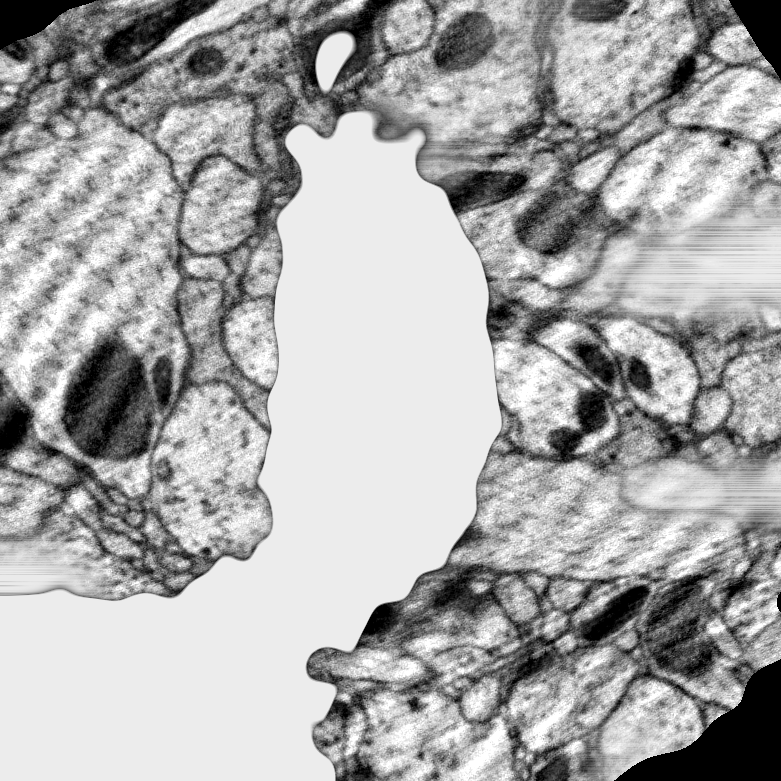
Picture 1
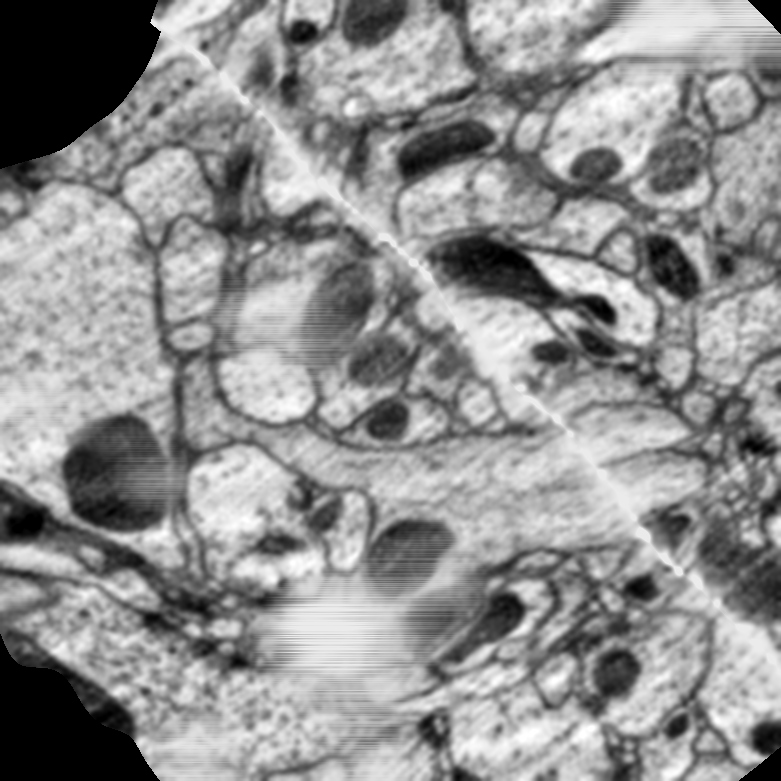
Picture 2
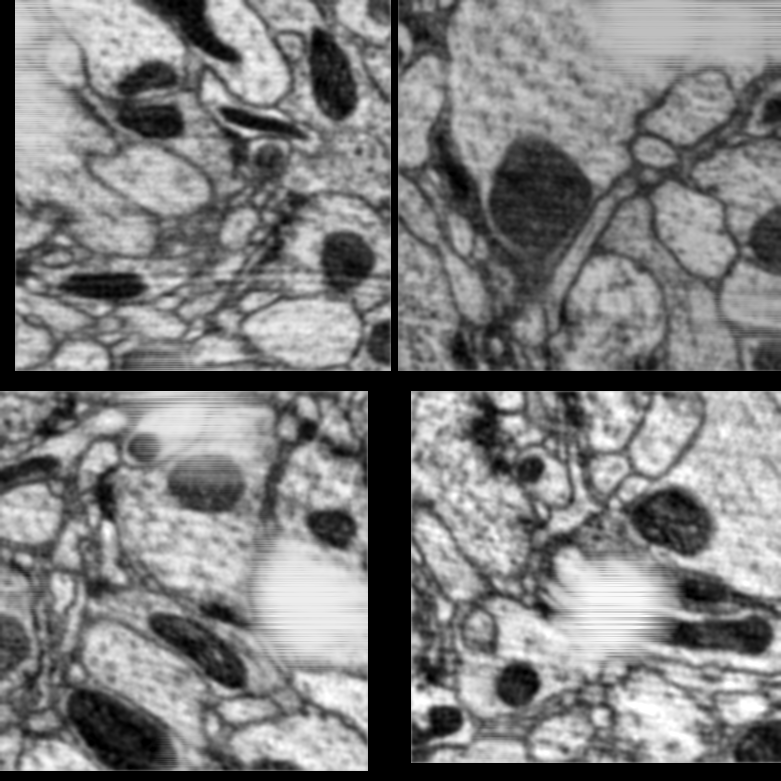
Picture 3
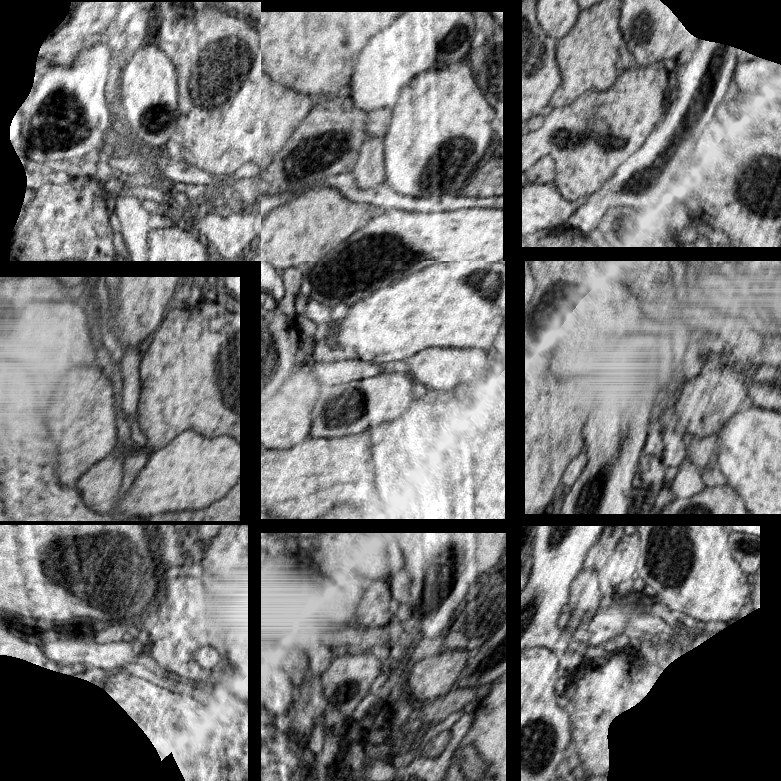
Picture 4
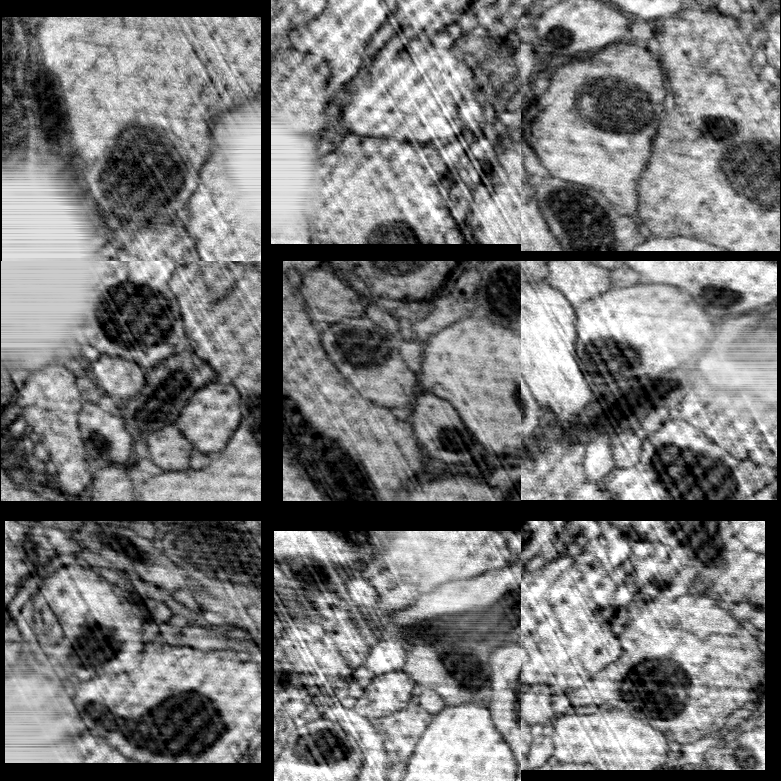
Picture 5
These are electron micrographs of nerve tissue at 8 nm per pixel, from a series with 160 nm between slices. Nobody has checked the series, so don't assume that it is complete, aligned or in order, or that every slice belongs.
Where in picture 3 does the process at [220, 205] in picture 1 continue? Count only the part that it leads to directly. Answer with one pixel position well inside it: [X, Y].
[699, 104]

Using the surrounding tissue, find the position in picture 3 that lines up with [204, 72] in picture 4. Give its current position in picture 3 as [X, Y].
[196, 467]

